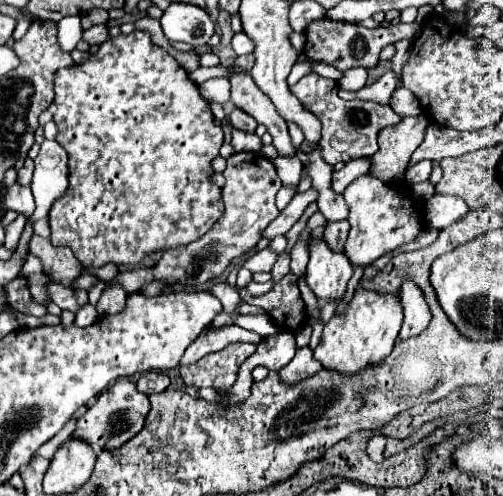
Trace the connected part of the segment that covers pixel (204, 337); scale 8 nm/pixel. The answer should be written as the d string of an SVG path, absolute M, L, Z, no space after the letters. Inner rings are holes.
M211 325L187 347L187 351L185 351L183 359L181 359L181 365L195 363L201 357L205 357L207 353L221 351L231 343L255 343L255 345L259 345L261 341L263 341L263 337L259 337L253 331L241 329L237 325L227 325L227 327Z

